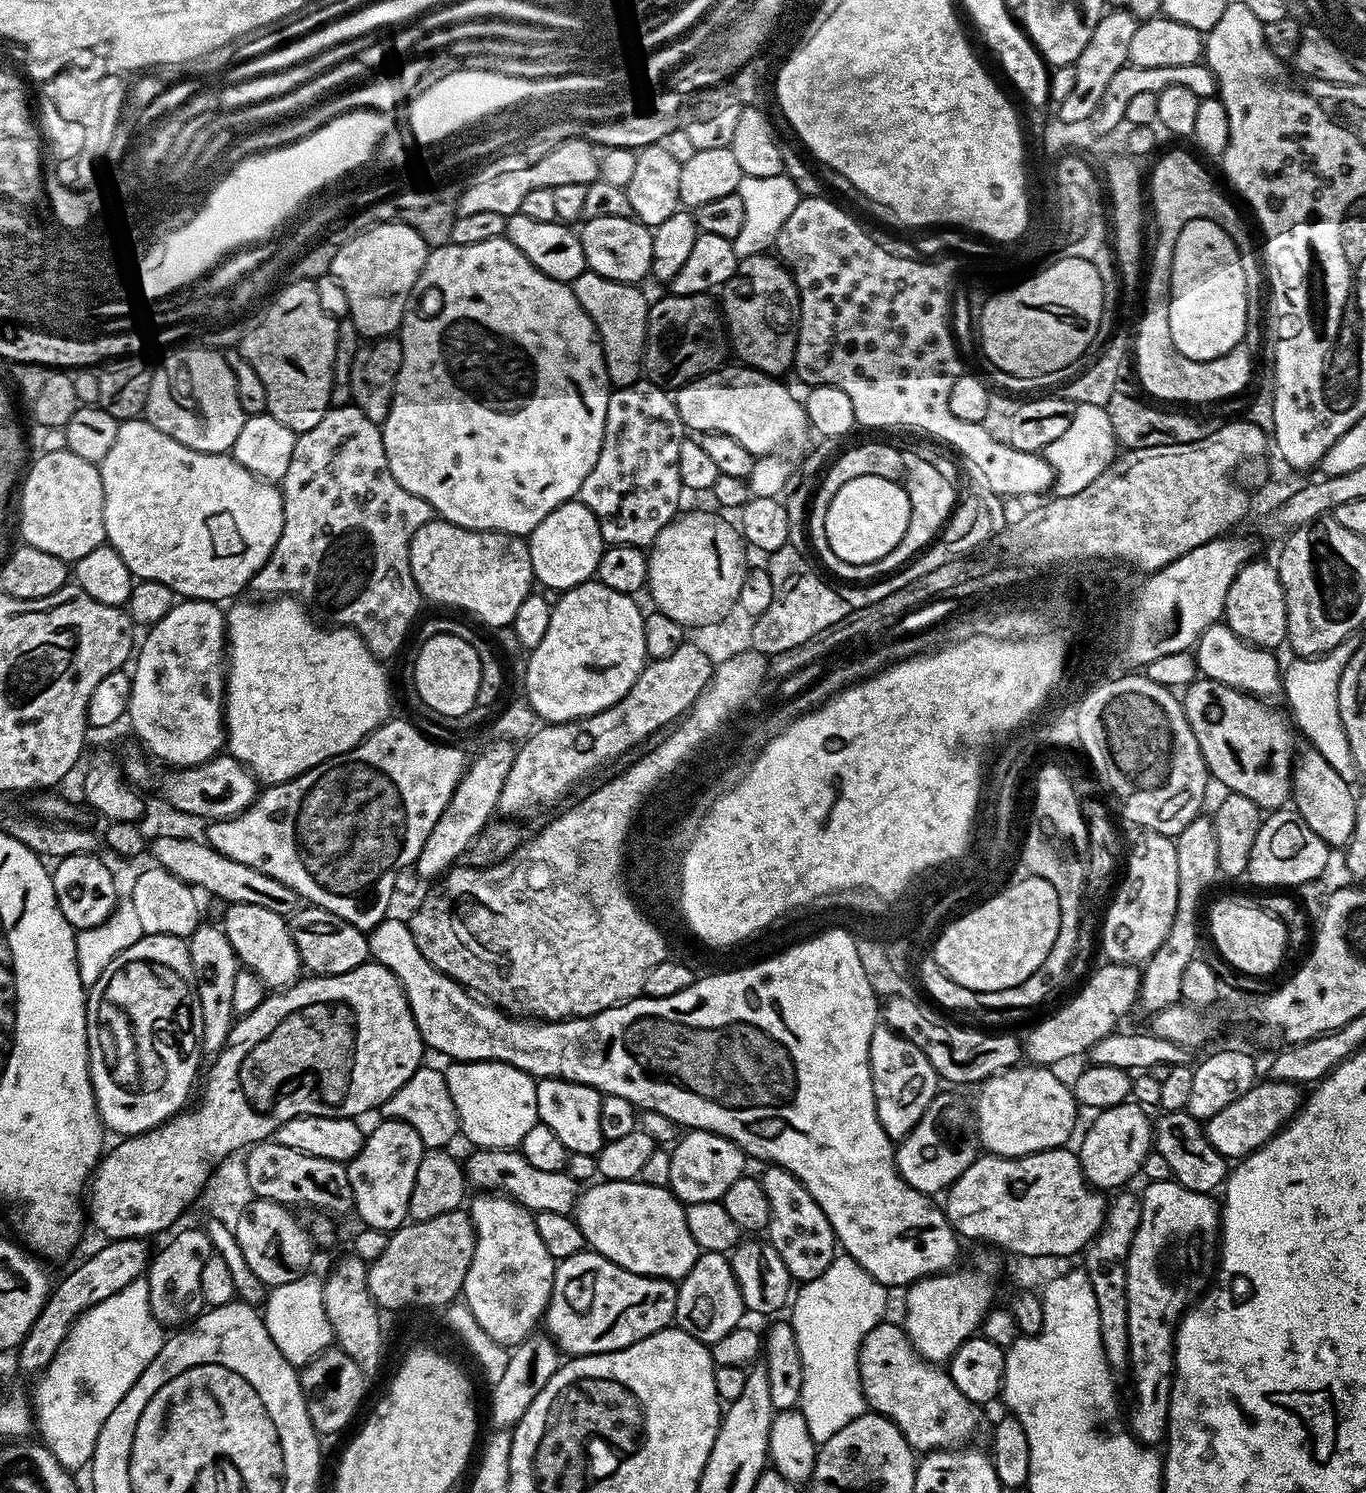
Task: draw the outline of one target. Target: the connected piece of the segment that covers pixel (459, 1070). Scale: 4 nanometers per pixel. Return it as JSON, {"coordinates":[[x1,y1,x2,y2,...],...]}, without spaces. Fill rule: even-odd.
{"coordinates":[[462,1060,452,1062,444,1072,450,1098,454,1098,454,1110,460,1119,460,1132,477,1149,515,1149,526,1138,526,1134,539,1121,536,1093,537,1081,528,1072,518,1070,513,1064,503,1064,497,1060]]}

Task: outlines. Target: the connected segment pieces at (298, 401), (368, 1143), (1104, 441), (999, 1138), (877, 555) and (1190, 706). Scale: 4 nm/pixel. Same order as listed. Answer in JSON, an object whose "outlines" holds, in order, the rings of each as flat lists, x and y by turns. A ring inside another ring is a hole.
{"outlines":[[[293,279,276,297,267,301,268,309,264,317,238,340,238,351,254,366,258,378,262,378,262,386,266,389,267,415,278,418,282,426,291,432,301,433,310,430,310,426,318,426,322,422,322,414,326,414,332,400,332,367,336,364,336,328,338,322,326,310,322,310,318,299,318,290,310,280]],[[381,1119,381,1124,364,1137,362,1150,346,1167,352,1191,352,1207,360,1215,360,1224,377,1228,389,1234,403,1226,409,1219,410,1194,414,1194,414,1177,418,1174,418,1162,426,1151,422,1138,418,1138,414,1126,401,1120]],[[1078,404,1070,426,1042,453,1044,460,1052,467,1052,479,1056,496,1077,494,1089,486,1094,478,1102,474,1118,455,1118,445,1110,417,1105,406]],[[1017,1066,1008,1068,1002,1074,993,1074,988,1080,983,1081,979,1085,980,1093,976,1096,976,1112,974,1108,974,1120,976,1116,976,1132,980,1135,978,1144,985,1153,994,1156,1029,1156,1035,1152,1044,1152,1048,1148,1062,1148,1069,1143,1068,1139,1072,1136,1072,1131,1076,1128,1076,1112,1078,1113,1078,1105,1075,1096,1072,1095,1071,1087,1067,1083,1063,1084,1058,1077,1055,1076,1053,1069,1048,1066]],[[859,476,846,482,846,486,834,494,824,521,830,550,834,550,842,562,878,562,886,558,886,554,902,542,902,534,906,534,906,526,910,522,910,498,903,483,886,476]],[[1203,678,1193,680,1183,689,1182,703,1190,730,1198,738,1204,764,1215,783,1217,780,1225,784,1228,792,1250,798,1262,810,1279,810,1289,803,1298,747,1293,721,1283,711,1271,708,1268,705,1271,703,1261,697]]]}

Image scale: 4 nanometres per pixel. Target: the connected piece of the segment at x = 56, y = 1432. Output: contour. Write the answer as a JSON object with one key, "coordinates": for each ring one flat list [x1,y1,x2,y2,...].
{"coordinates":[[144,1278,98,1302,70,1325,58,1354,39,1373,40,1381,30,1392,39,1439,65,1470,76,1474,79,1468,91,1465,102,1422,110,1418,126,1390,138,1382,138,1374,154,1362,165,1339,165,1329,152,1316,148,1282]]}

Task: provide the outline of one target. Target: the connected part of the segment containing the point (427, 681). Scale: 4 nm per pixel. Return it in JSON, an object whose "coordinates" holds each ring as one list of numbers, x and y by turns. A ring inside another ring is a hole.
{"coordinates":[[438,632,429,635,429,640,420,648,416,656,416,665,412,668,412,676,416,679,416,692,420,700,432,712,440,716,451,718,466,714,476,704,478,698,478,686,480,685,480,659,469,640,463,640,460,636,452,636,448,632]]}

